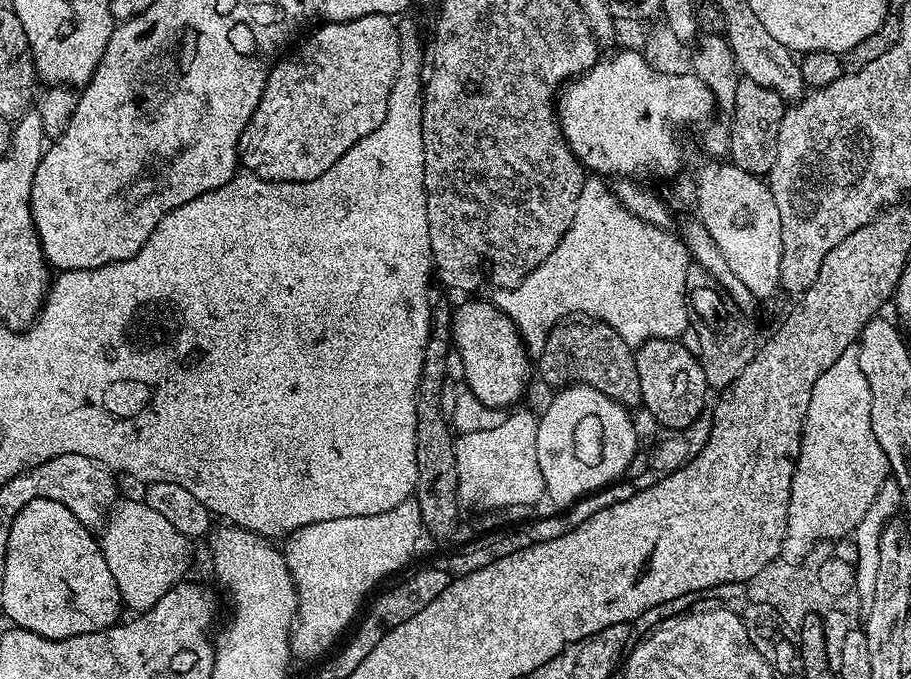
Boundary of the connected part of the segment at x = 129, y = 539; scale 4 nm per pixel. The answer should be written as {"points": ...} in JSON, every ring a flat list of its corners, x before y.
{"points":[[124,500,113,504,103,525,104,536,99,537,106,566,114,574,114,582,120,591,121,601,137,613,153,608,176,584,185,579,192,564,192,548,189,537,184,536,158,510,136,500]]}

